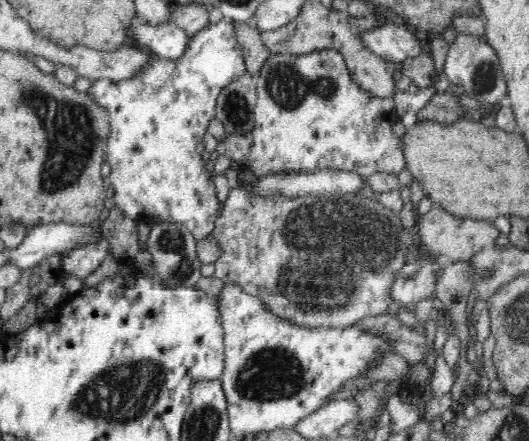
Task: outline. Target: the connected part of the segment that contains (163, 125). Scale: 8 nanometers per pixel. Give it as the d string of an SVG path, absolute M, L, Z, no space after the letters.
M226 18L221 19L217 23L208 23L202 30L191 36L190 46L188 46L184 56L180 59L164 59L158 55L154 56L152 64L148 68L144 68L142 73L136 76L135 79L113 81L112 79L101 79L93 81L89 91L94 93L94 99L100 105L104 105L107 111L107 116L110 116L110 139L107 140L107 150L104 151L103 160L108 162L111 168L109 174L109 185L112 188L112 199L115 206L123 210L125 216L135 220L142 218L150 218L159 216L162 222L180 223L183 224L192 234L196 241L206 238L214 230L215 220L219 216L218 198L214 192L214 184L210 182L210 174L204 167L206 163L202 159L204 152L204 134L208 130L208 124L212 118L215 118L217 98L230 83L235 82L239 77L242 77L246 72L246 62L243 58L241 49L236 40L236 35L233 30L233 21Z

